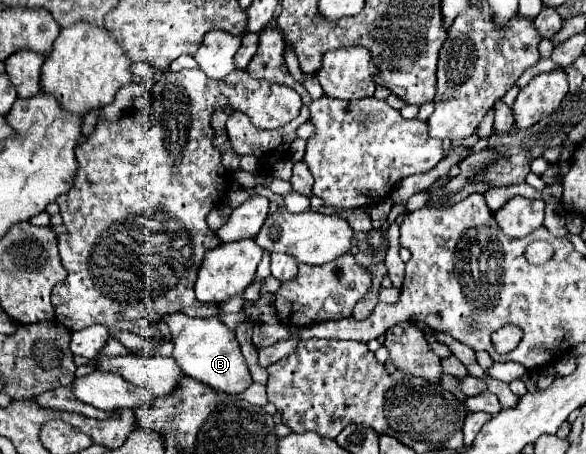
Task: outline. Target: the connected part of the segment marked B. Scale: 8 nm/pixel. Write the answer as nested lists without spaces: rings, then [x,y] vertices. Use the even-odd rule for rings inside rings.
[[[172,313],[164,317],[164,321],[174,341],[172,357],[176,359],[184,375],[212,387],[218,393],[228,393],[228,395],[238,395],[252,385],[252,377],[244,363],[240,343],[236,341],[236,335],[218,317],[196,319],[184,313]]]

